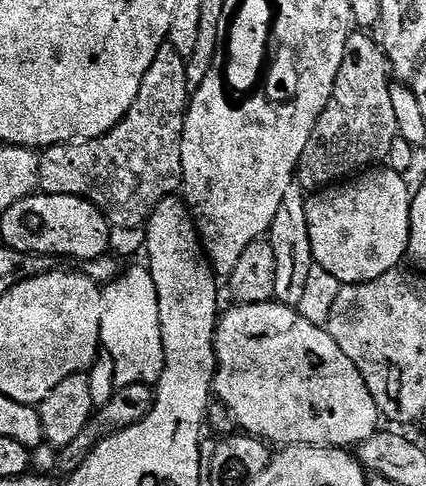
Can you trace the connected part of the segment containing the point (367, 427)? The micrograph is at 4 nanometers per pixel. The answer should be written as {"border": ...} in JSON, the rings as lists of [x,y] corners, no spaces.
{"border":[[[270,301],[268,303],[243,303],[233,305],[229,312],[222,314],[217,321],[217,333],[213,336],[213,354],[215,356],[215,374],[213,377],[213,389],[216,398],[225,408],[228,418],[238,423],[240,430],[244,434],[252,435],[255,439],[260,439],[266,444],[274,445],[296,445],[306,443],[312,447],[339,447],[342,449],[353,449],[379,431],[377,419],[379,420],[379,412],[375,405],[375,397],[371,397],[371,389],[367,389],[367,381],[363,381],[363,377],[359,373],[359,369],[355,369],[355,365],[345,353],[343,349],[339,349],[339,345],[335,345],[335,341],[330,337],[328,330],[324,326],[307,321],[307,317],[303,317],[300,311],[285,307],[282,303]]]}

